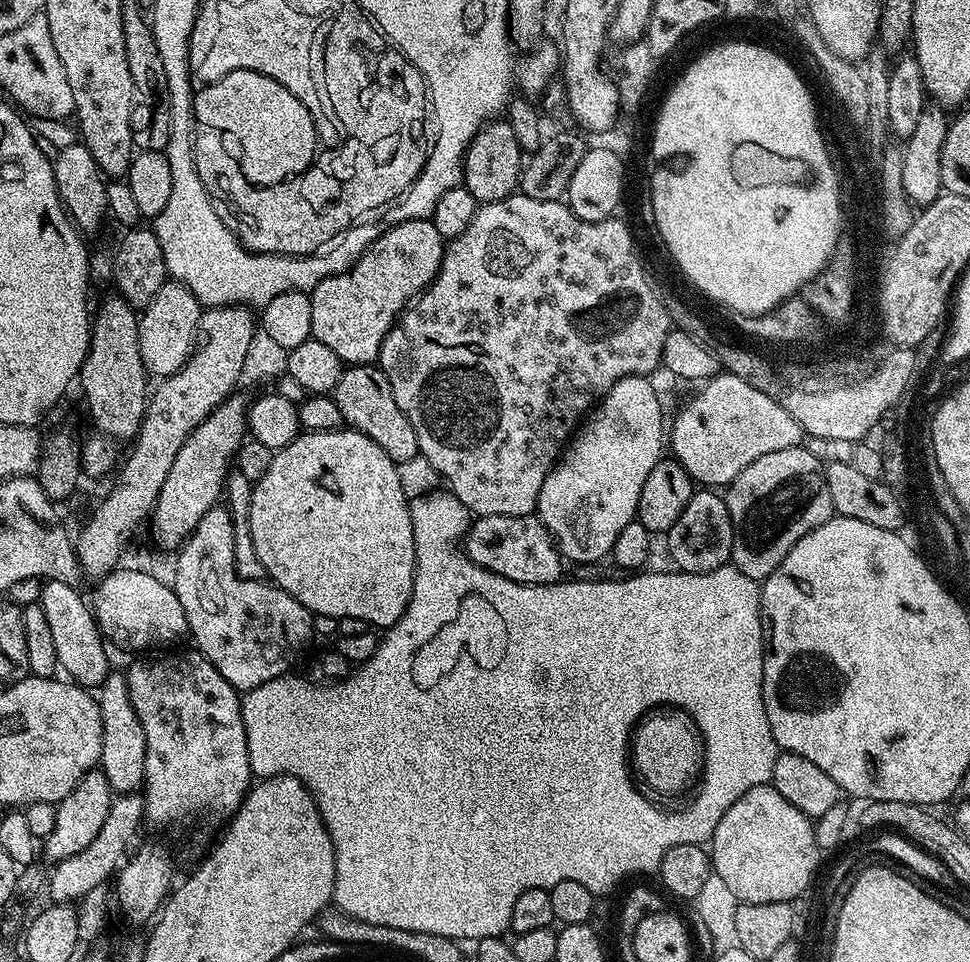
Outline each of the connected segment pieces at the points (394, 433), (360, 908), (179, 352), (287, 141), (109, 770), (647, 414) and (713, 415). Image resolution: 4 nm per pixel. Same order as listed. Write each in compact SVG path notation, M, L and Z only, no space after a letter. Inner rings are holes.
M353 364L345 367L338 378L334 399L341 411L343 423L378 442L378 446L386 450L394 463L401 464L406 462L406 458L420 455L418 434L414 434L414 426L410 426L402 410L398 410L398 402L394 402L394 390L386 374L376 364Z
M437 490L425 496L419 496L409 503L408 509L410 510L410 522L414 526L414 550L416 551L414 586L410 594L410 602L402 614L402 618L398 618L398 622L394 622L394 626L387 629L379 637L376 653L368 661L361 663L355 669L357 670L356 673L353 671L351 674L344 676L339 682L311 684L310 681L303 680L300 676L287 674L276 677L257 688L245 691L242 696L244 725L246 726L246 746L250 754L253 777L293 776L302 781L316 798L320 817L323 818L324 824L332 836L332 845L336 855L336 881L334 882L332 898L335 907L339 911L350 914L362 922L370 922L374 926L390 926L398 930L438 934L457 942L465 942L464 940L479 942L491 936L503 937L505 935L504 931L507 933L512 926L510 914L514 914L514 902L518 902L518 898L521 894L526 894L526 890L531 888L550 889L558 886L558 882L582 882L582 886L586 886L586 890L590 890L594 894L601 894L600 892L610 891L623 876L632 876L635 872L655 873L659 869L666 850L670 850L674 846L707 845L712 839L714 830L718 830L718 822L722 822L722 814L726 814L726 810L730 810L730 806L734 806L734 802L738 802L738 798L742 798L742 794L746 794L746 790L750 790L754 786L762 786L771 781L778 749L774 734L770 730L770 722L766 718L766 706L762 698L764 627L760 621L761 585L757 581L746 578L746 574L742 574L735 566L725 566L713 572L703 572L702 574L681 572L679 570L671 570L672 572L648 572L649 570L644 570L639 574L625 575L628 576L625 580L615 578L606 581L584 581L568 578L569 580L565 579L563 582L554 584L519 584L510 578L502 578L498 574L478 566L464 553L462 541L464 533L468 530L470 513L468 507L453 492L450 490ZM661 706L685 708L696 719L696 725L704 739L704 770L702 779L698 784L698 791L695 793L695 796L697 795L696 801L693 804L686 805L685 808L678 809L677 812L667 812L666 809L659 808L659 806L664 806L661 806L655 799L649 798L641 791L633 773L630 771L630 741L635 726L645 712Z
M173 279L165 282L162 290L154 294L154 302L143 308L138 316L138 346L145 372L156 378L163 378L182 370L182 366L192 357L198 344L201 311L200 301L186 285Z
M234 70L230 74L205 83L204 89L195 93L192 101L192 115L198 120L207 121L211 125L219 125L235 132L244 144L244 170L254 180L276 183L280 177L289 172L300 171L307 164L312 153L312 126L309 124L310 113L304 113L304 104L286 86L274 82L266 74L258 74L254 70Z
M109 674L98 685L98 703L102 714L102 754L98 765L99 771L106 774L106 782L110 782L113 793L137 791L144 783L146 734L130 702L127 679L123 675Z
M627 376L618 381L579 425L578 431L561 452L560 459L546 474L546 482L542 482L536 512L540 521L548 527L561 557L565 561L573 560L573 565L592 564L611 553L618 534L622 534L622 529L636 519L642 485L646 483L650 470L654 470L656 463L662 459L663 452L660 451L666 448L666 416L664 420L660 396L650 381L648 376Z
M721 371L699 385L693 400L680 408L680 413L670 420L670 452L686 470L686 474L700 486L727 486L750 462L762 458L762 454L774 454L774 450L786 450L801 443L801 428L786 412L781 401L755 389L750 382L743 381L728 371Z

